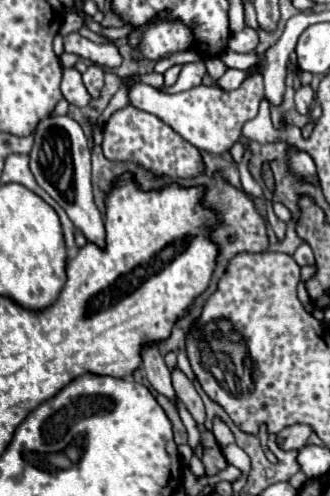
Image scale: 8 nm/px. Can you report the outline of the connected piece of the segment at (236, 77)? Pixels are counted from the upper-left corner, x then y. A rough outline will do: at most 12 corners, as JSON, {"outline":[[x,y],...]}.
{"outline":[[263,62],[247,70],[228,68],[216,83],[225,90],[241,86],[247,74]]}

